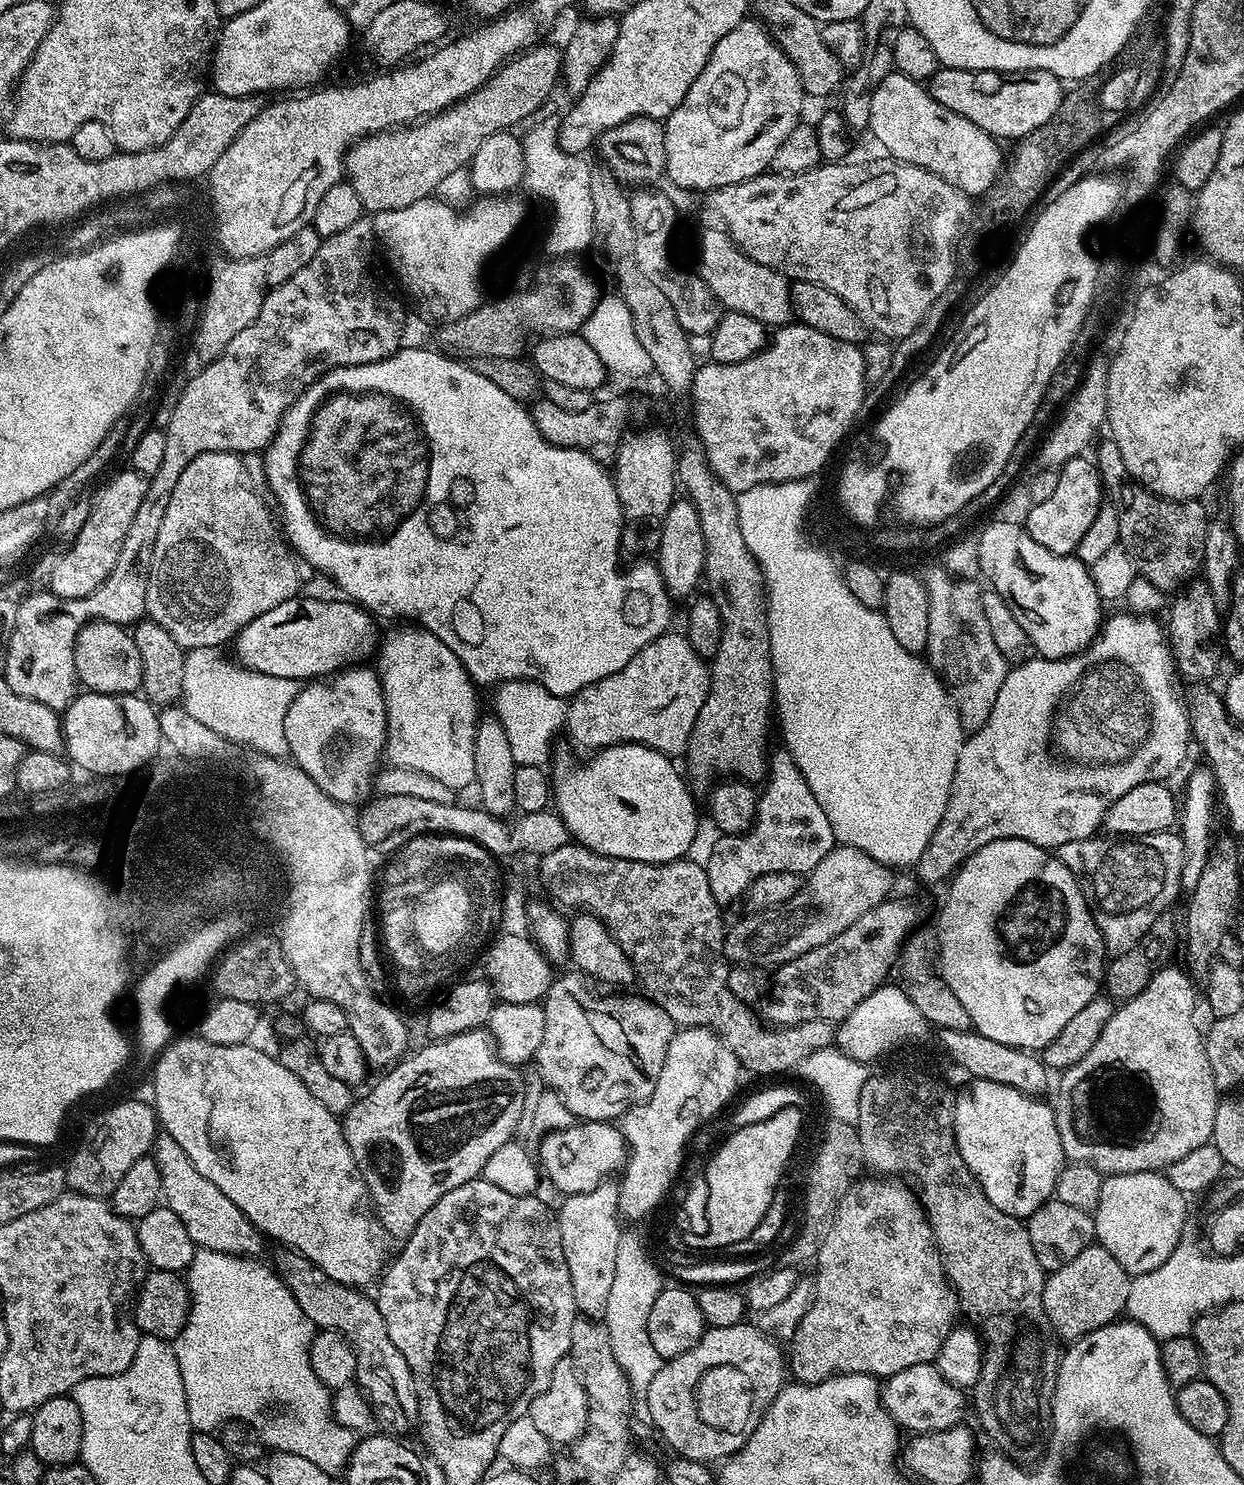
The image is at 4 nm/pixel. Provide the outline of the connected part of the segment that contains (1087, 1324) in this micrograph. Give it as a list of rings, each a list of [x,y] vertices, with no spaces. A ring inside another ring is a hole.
[[[1101,1246],[1082,1250],[1074,1262],[1066,1262],[1044,1281],[1044,1309],[1051,1327],[1064,1342],[1075,1342],[1087,1332],[1113,1323],[1125,1311],[1132,1281],[1113,1254]]]

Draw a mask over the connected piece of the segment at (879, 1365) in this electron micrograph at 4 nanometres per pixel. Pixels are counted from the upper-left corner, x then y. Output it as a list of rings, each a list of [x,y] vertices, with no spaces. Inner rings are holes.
[[[864,1184],[863,1187],[856,1188],[856,1191],[852,1192],[852,1195],[848,1196],[844,1202],[840,1210],[840,1217],[836,1221],[835,1227],[830,1230],[827,1243],[821,1243],[817,1250],[814,1257],[815,1264],[816,1278],[814,1277],[812,1285],[812,1301],[806,1314],[803,1314],[802,1320],[798,1322],[795,1334],[790,1339],[790,1345],[792,1345],[790,1372],[791,1375],[792,1372],[796,1375],[793,1377],[799,1383],[817,1384],[823,1380],[829,1380],[831,1376],[846,1372],[864,1372],[868,1376],[887,1378],[898,1374],[898,1370],[906,1370],[915,1364],[927,1364],[935,1361],[942,1342],[957,1323],[958,1301],[952,1285],[944,1275],[944,1262],[939,1248],[936,1247],[936,1239],[928,1224],[928,1217],[924,1215],[924,1205],[920,1203],[917,1193],[912,1188],[907,1192],[898,1190],[897,1187],[878,1184]]]

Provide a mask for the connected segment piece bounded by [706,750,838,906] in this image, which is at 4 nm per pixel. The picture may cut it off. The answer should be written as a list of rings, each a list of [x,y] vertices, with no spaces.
[[[773,751],[766,768],[766,783],[756,801],[756,823],[743,836],[721,835],[706,859],[710,890],[722,906],[743,897],[759,876],[772,871],[807,874],[837,847],[838,841],[826,818],[826,810],[818,806],[818,798],[810,790],[806,778],[798,770],[787,751]]]

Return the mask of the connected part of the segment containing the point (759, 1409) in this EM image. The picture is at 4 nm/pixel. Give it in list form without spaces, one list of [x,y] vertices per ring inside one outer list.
[[[739,1362],[710,1364],[700,1372],[697,1383],[692,1386],[693,1408],[696,1419],[703,1428],[712,1429],[715,1435],[727,1437],[740,1448],[753,1432],[764,1409],[770,1403],[770,1397],[765,1389],[757,1383]]]

